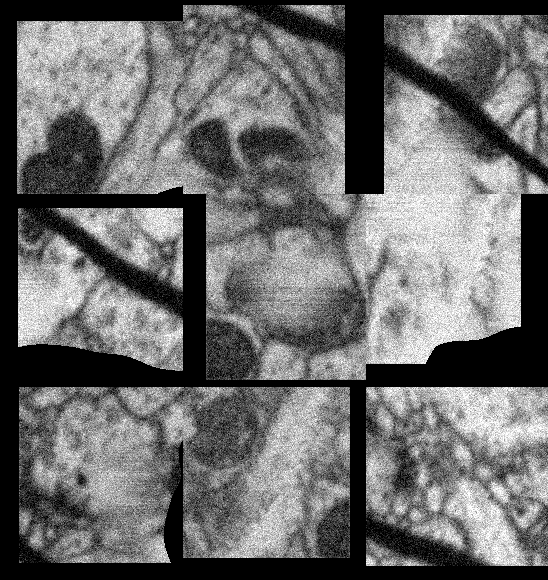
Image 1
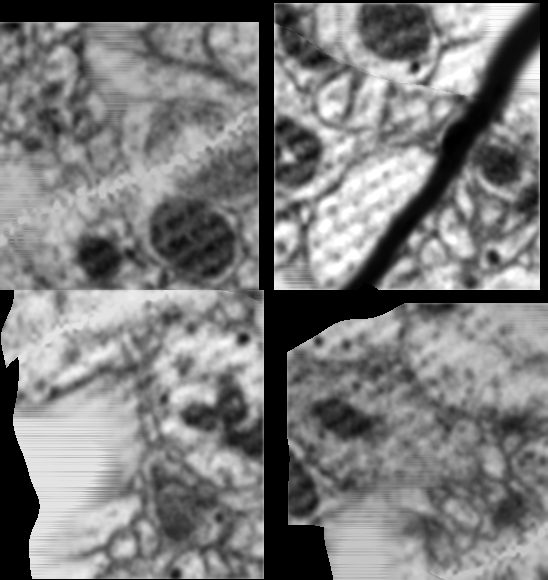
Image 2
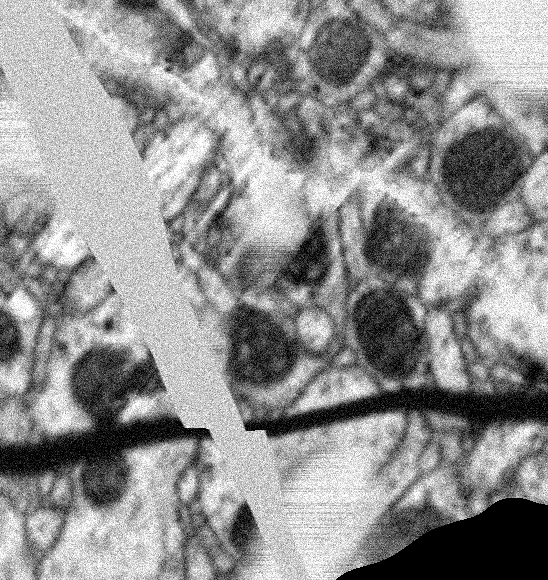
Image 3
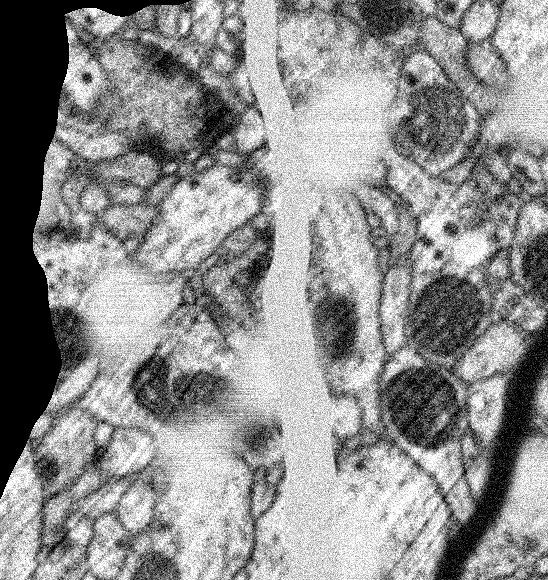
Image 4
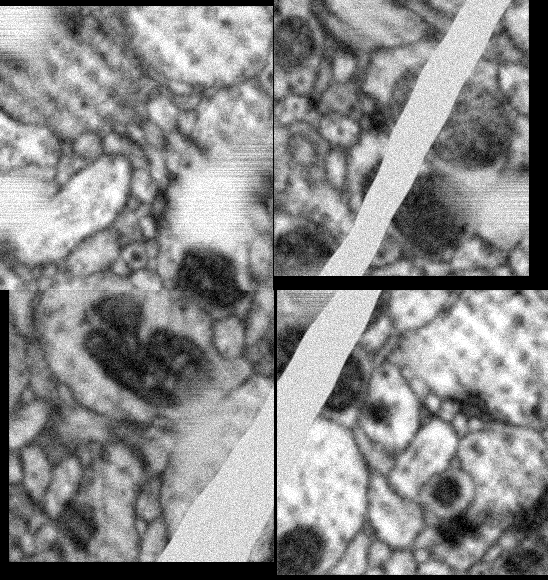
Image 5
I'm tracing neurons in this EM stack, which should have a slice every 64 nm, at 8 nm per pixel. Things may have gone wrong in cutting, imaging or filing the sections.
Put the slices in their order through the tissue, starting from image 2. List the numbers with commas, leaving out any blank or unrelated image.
2, 5, 3, 4, 1

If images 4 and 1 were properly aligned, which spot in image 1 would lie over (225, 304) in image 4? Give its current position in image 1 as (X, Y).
(281, 49)

